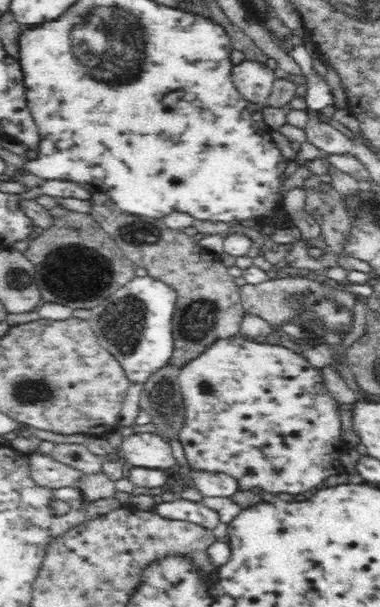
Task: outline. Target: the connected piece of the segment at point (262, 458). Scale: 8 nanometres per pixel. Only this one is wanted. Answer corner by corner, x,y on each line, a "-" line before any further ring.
234,336
212,342
200,358
188,362
178,374
184,406
186,426
180,432
188,464
196,472
228,474
238,480
240,490
262,488
272,494
288,492
300,494
328,480
332,474
344,474
346,468
338,458
348,452
348,444
338,436
342,432
338,418
338,404
328,396
320,382
320,372
314,370
302,356
284,346
258,344
256,340

